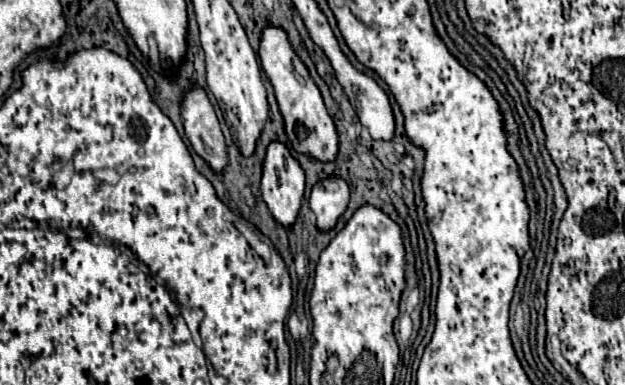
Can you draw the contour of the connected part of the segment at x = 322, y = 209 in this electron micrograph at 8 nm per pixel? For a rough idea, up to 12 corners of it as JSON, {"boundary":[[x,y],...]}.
{"boundary":[[341,178],[313,186],[309,206],[331,230],[349,204]]}

